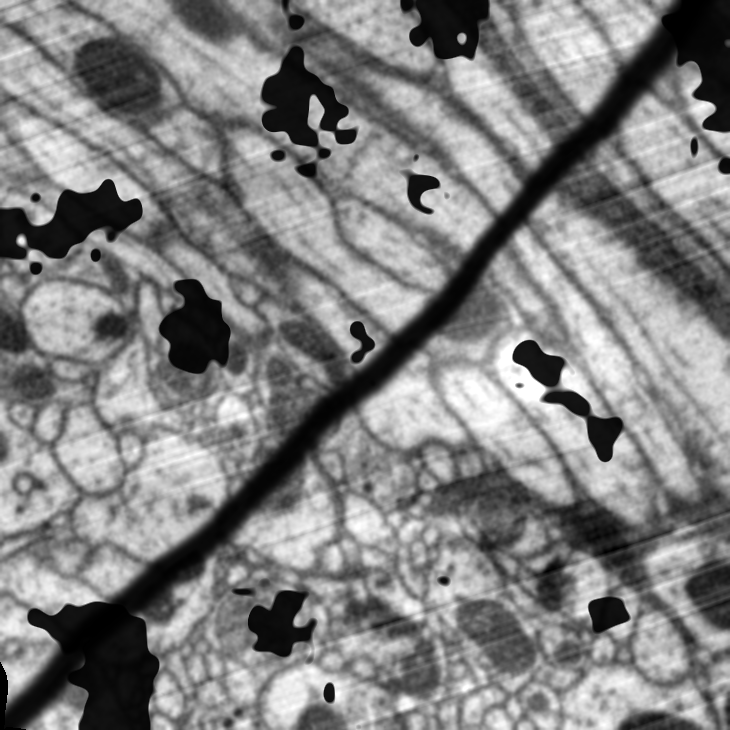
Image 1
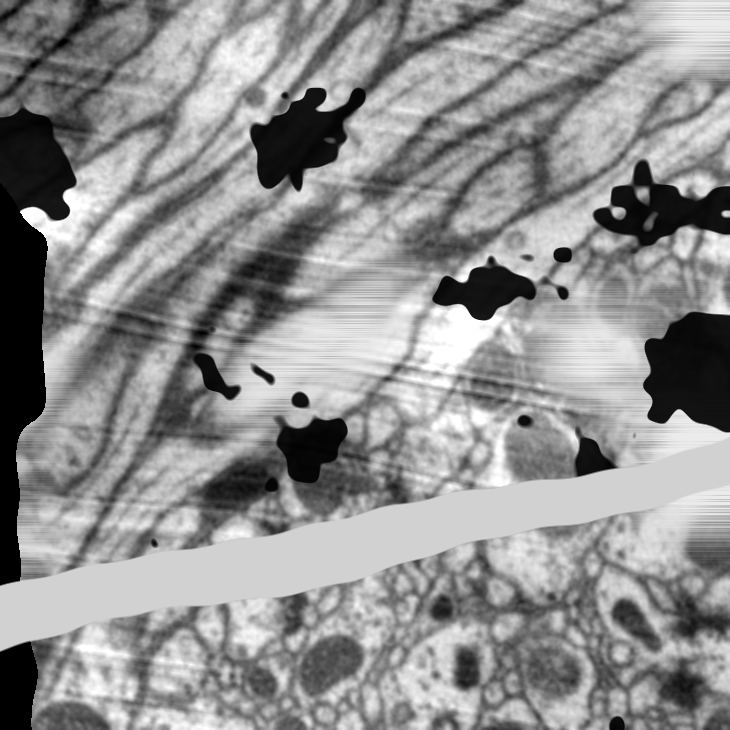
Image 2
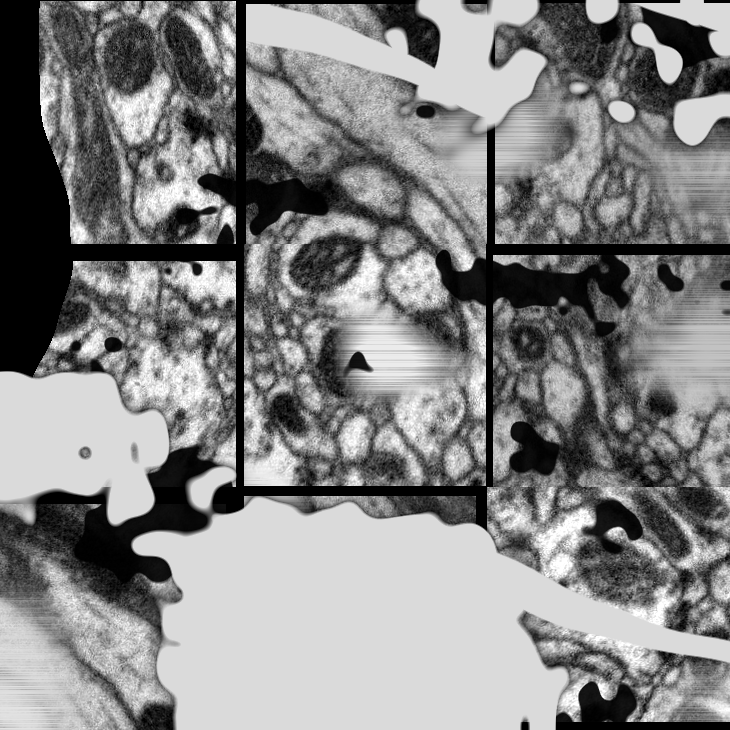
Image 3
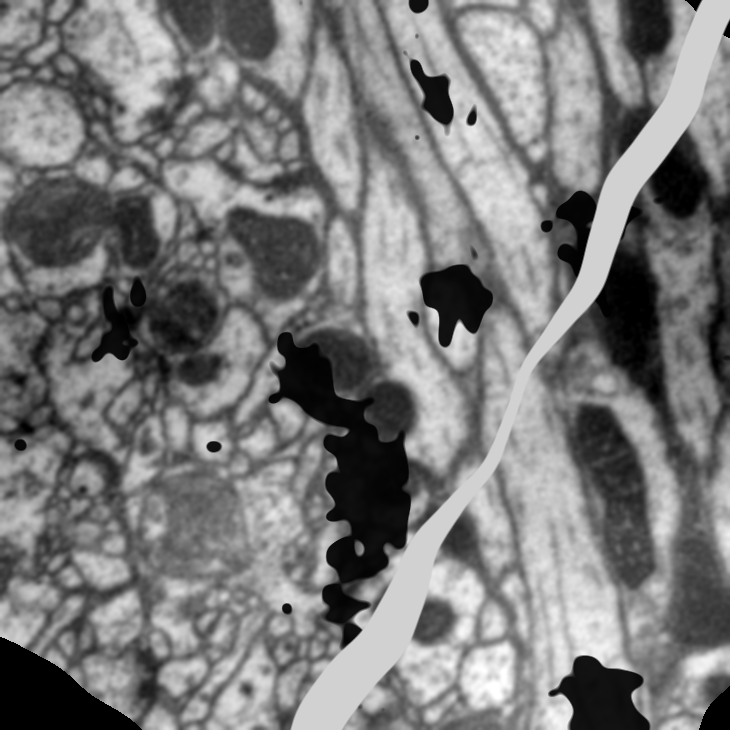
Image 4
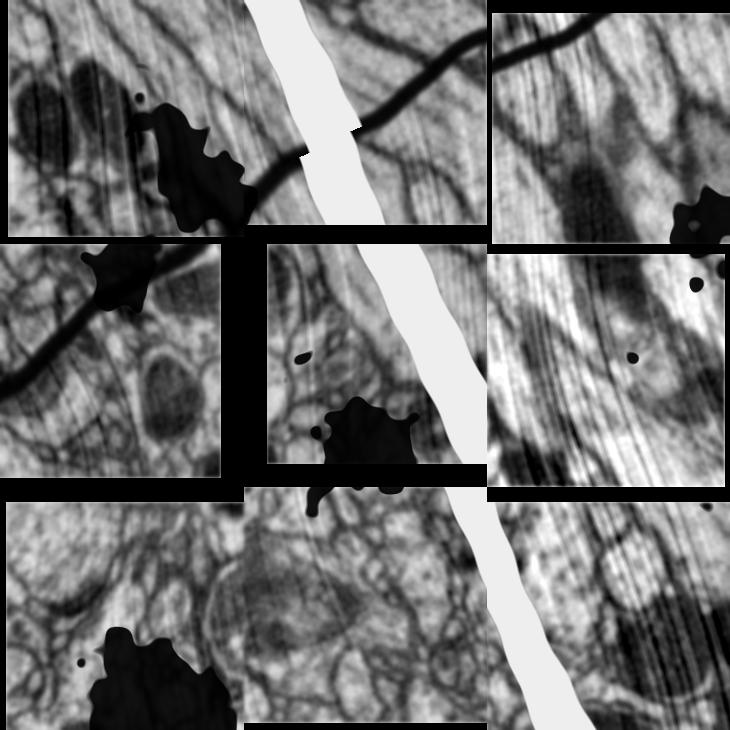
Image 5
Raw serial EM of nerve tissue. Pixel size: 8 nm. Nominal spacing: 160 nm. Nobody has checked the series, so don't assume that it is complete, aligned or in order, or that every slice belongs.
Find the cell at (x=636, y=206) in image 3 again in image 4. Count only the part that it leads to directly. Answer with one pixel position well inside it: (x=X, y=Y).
(x=286, y=413)

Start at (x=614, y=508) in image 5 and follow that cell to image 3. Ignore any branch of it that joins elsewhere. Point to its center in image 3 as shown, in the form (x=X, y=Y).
(x=399, y=242)

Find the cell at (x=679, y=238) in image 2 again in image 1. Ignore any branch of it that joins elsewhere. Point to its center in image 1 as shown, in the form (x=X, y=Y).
(x=151, y=317)

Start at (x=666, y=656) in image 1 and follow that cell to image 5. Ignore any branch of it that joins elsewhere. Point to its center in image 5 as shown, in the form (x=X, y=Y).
(x=631, y=571)

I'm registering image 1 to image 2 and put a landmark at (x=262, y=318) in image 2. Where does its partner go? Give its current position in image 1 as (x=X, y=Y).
(x=550, y=328)

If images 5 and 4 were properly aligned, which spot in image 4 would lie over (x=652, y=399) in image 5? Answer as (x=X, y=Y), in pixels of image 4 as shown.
(x=607, y=527)

